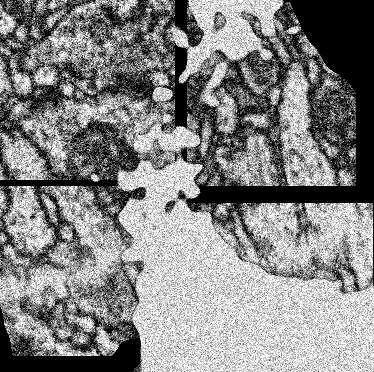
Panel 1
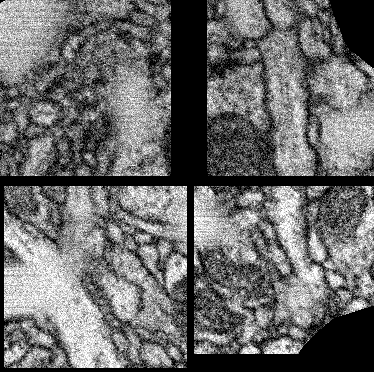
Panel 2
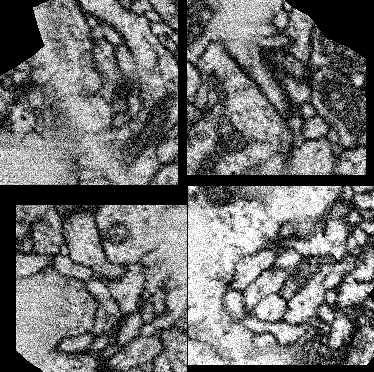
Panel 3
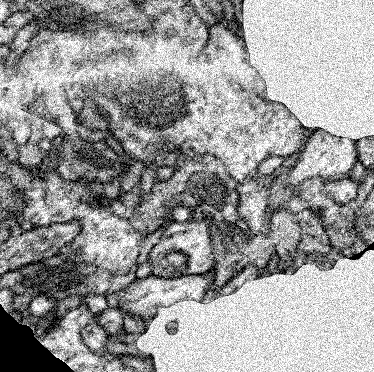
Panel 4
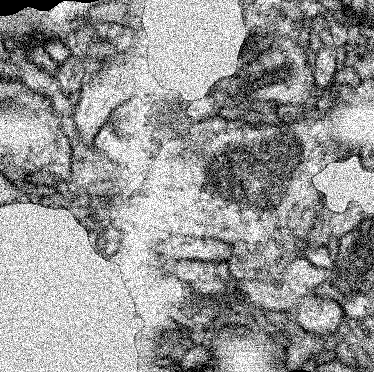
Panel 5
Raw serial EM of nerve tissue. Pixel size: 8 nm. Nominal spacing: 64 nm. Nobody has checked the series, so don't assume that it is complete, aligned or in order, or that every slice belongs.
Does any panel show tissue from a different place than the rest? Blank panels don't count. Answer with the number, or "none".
none

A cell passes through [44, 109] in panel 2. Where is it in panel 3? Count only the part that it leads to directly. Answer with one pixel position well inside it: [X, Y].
[271, 308]

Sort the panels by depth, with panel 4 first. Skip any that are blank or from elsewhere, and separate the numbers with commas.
4, 5, 3, 1, 2

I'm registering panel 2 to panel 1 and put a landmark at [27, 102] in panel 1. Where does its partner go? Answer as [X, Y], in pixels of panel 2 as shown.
[241, 54]

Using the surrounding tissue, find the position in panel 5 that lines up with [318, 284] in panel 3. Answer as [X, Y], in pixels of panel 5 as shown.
[216, 309]

